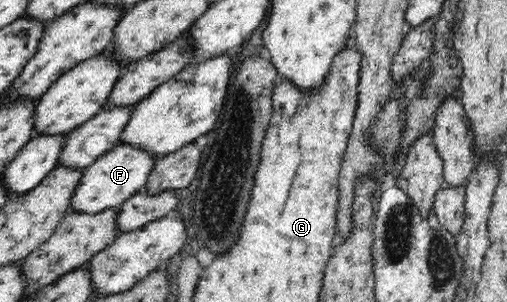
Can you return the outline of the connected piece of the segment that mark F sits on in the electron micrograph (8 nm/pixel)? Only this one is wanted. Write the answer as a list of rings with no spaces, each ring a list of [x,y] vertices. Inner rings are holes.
[[[121,142],[85,168],[84,175],[76,187],[74,199],[70,203],[69,211],[96,213],[119,207],[137,191],[144,189],[157,160],[158,157],[154,152],[134,146],[130,142]]]

